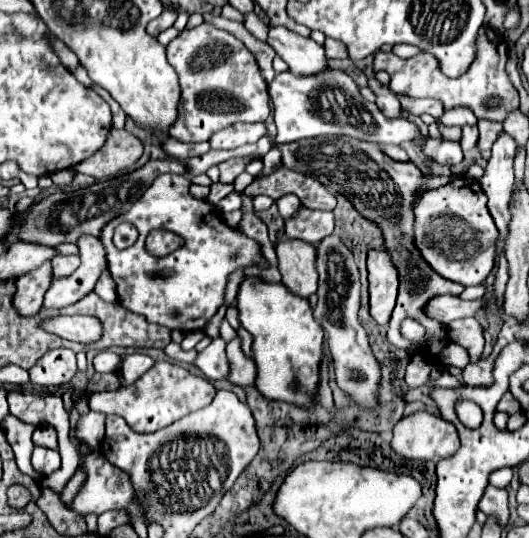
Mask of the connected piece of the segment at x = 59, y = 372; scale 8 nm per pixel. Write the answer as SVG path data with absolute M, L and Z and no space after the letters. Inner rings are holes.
M51 350L33 366L33 370L29 370L29 376L31 376L31 382L39 386L61 386L61 384L67 384L77 374L77 371L74 352Z

